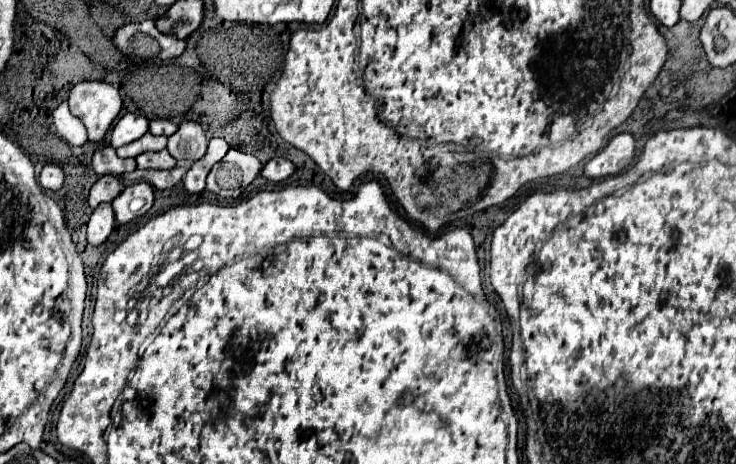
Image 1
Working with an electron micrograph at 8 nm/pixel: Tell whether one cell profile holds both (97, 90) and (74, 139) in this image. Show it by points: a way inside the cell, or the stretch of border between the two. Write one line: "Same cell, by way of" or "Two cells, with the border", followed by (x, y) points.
Two cells, with the border (68, 101), (68, 106), (71, 110), (71, 113), (75, 115), (75, 117), (78, 117), (83, 122), (83, 125), (86, 127), (88, 133), (88, 140)

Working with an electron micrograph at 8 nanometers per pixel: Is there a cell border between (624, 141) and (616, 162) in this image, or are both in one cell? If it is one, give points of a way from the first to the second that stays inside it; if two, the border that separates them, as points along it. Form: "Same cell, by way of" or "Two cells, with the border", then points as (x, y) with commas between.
Same cell, by way of (618, 152)

